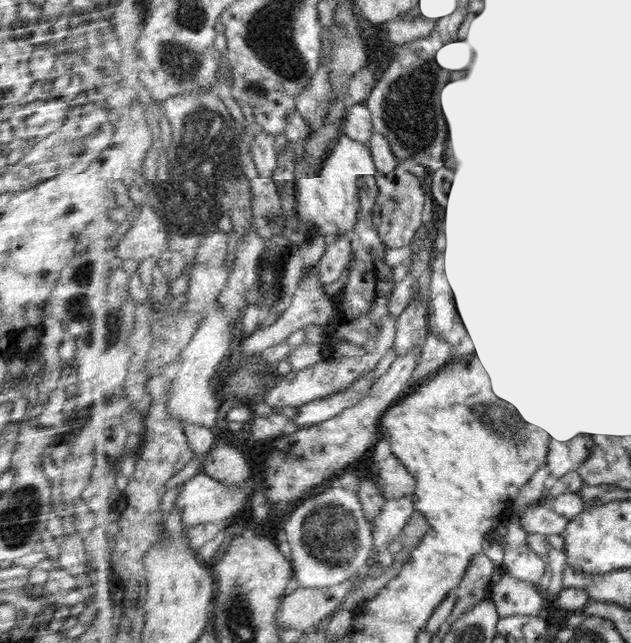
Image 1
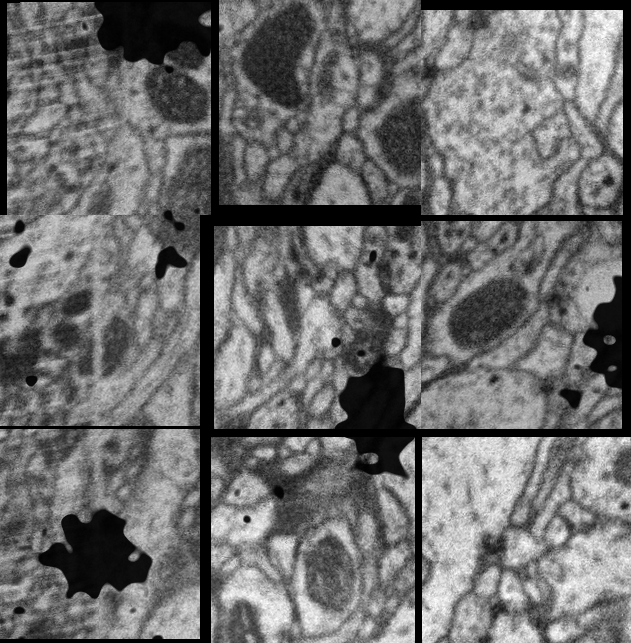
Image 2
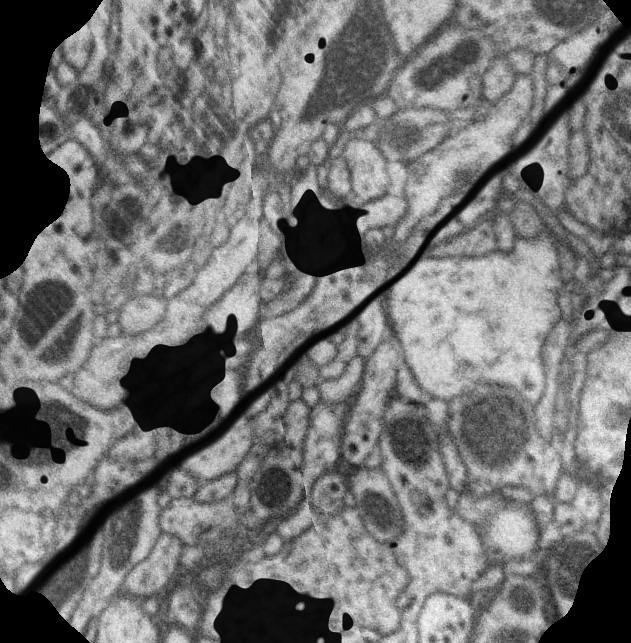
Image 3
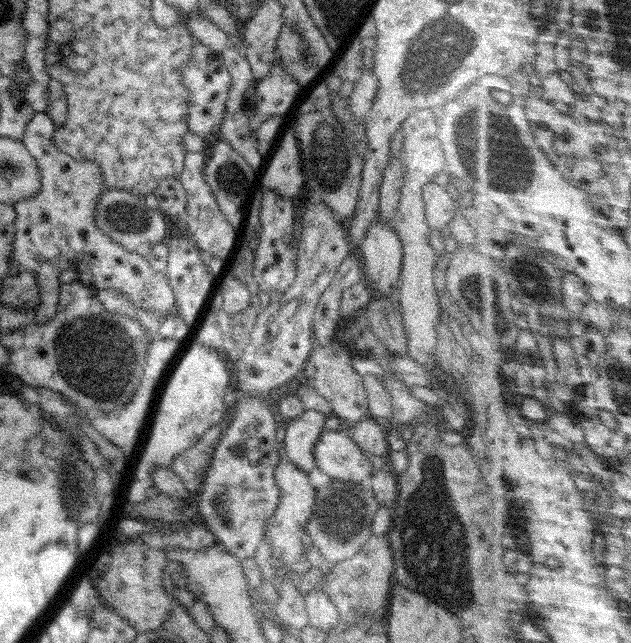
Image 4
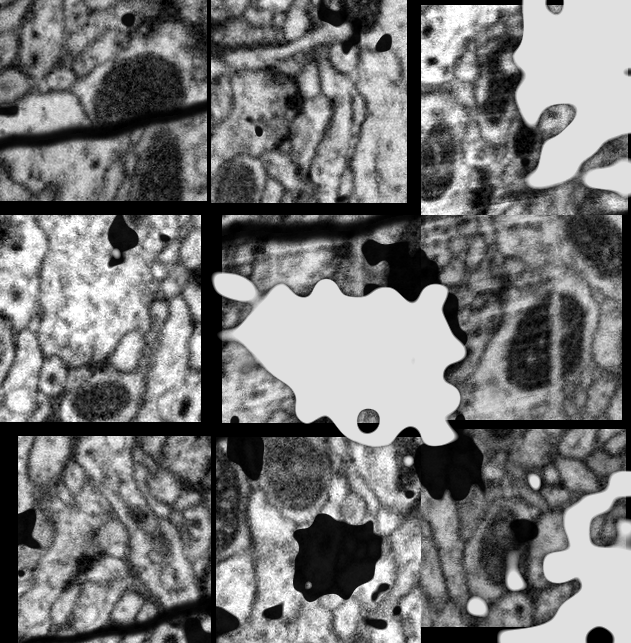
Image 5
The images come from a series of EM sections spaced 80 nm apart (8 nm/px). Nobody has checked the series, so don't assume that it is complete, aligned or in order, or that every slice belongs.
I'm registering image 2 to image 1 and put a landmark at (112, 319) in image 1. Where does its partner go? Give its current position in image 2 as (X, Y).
(112, 346)

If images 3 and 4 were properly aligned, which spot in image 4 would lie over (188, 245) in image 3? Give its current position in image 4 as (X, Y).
(457, 297)

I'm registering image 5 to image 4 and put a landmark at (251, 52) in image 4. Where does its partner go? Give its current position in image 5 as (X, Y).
(606, 436)

